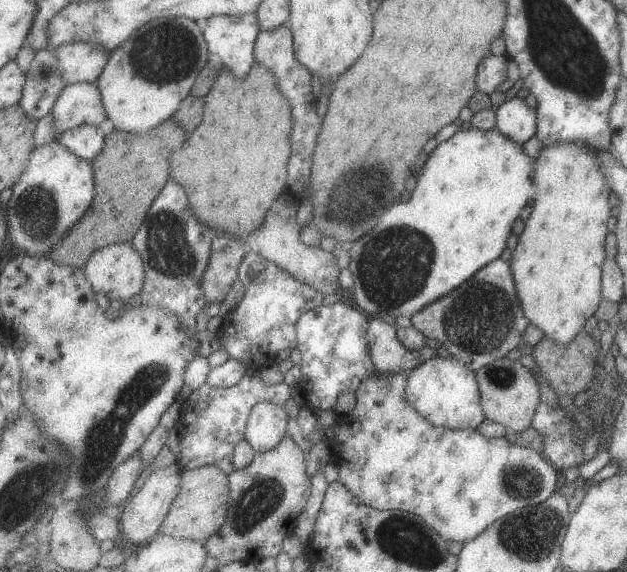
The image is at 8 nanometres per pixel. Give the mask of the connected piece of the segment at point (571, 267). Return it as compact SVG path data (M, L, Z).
M555 143L555 145L549 145L549 147L543 147L539 157L534 160L534 186L535 193L534 199L531 202L532 212L524 223L524 230L518 237L518 244L513 251L510 266L513 273L516 290L521 299L522 309L525 313L525 317L529 319L529 323L533 323L535 327L539 327L543 331L546 337L555 339L557 343L561 345L567 345L569 341L573 341L573 337L584 329L585 321L589 319L597 311L601 300L604 298L601 295L601 281L602 281L602 267L606 260L606 237L608 234L607 221L611 219L611 203L609 203L609 196L611 195L611 187L607 185L607 179L605 179L605 173L601 169L601 163L598 163L595 153L585 147L583 143Z

